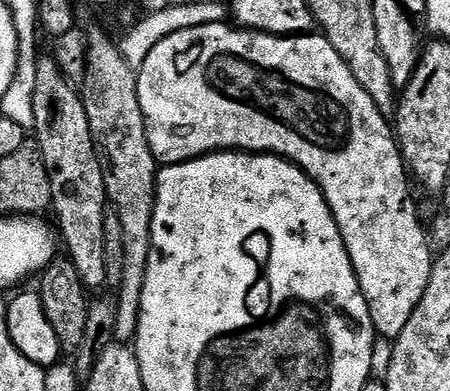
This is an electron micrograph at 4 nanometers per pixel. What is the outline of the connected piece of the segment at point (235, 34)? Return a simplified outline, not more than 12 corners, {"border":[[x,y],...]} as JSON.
{"border":[[177,31],[137,70],[156,162],[312,177],[380,338],[433,252],[388,118],[326,36]]}

